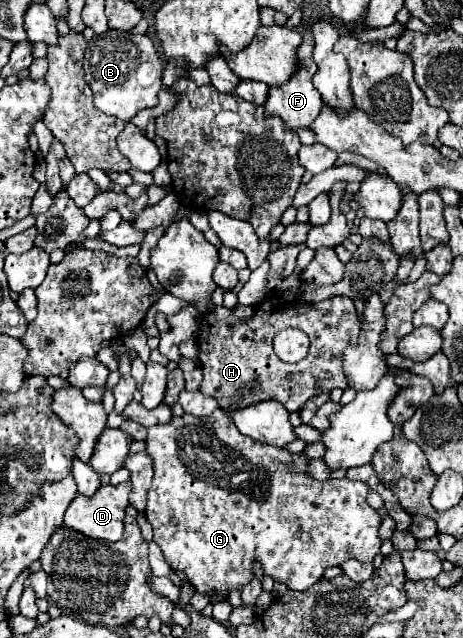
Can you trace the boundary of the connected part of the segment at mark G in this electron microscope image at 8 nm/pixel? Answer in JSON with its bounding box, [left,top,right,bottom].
[145,409,381,595]

